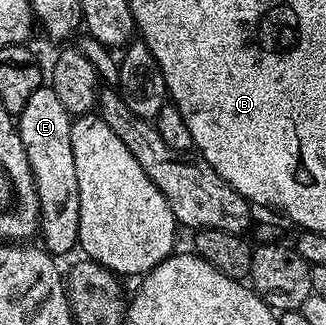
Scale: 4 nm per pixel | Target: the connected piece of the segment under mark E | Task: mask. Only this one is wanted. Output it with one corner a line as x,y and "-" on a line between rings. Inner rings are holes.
40,85
25,101
25,109
17,117
17,133
23,142
31,176
35,179
35,193
39,203
38,234
55,255
67,255
76,250
79,241
79,190
77,169
73,165
71,124
73,116
61,105
61,97
49,85

